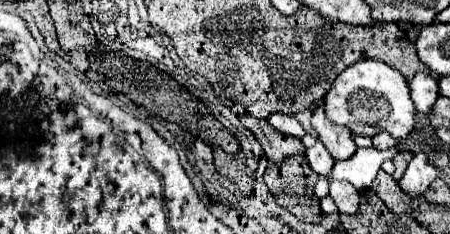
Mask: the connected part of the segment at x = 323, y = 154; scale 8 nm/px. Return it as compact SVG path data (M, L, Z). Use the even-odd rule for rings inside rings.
M316 141L314 147L308 147L304 155L306 155L312 171L318 175L326 175L330 171L330 167L334 165L334 159L330 159L330 153L326 151L326 147L320 141Z

